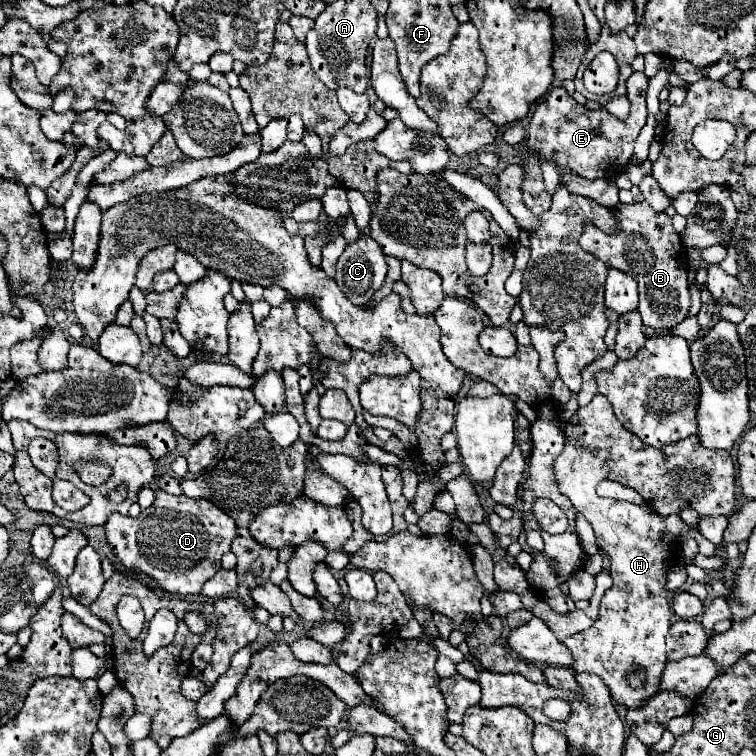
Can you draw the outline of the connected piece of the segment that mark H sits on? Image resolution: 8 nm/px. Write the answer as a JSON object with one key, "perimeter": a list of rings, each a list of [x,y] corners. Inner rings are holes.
{"perimeter":[[[567,440],[563,454],[559,454],[555,460],[555,478],[559,482],[559,490],[565,492],[575,510],[591,522],[597,546],[609,560],[609,568],[605,566],[605,570],[613,578],[613,586],[601,600],[601,610],[595,624],[583,630],[579,636],[569,636],[565,646],[573,654],[575,672],[601,676],[617,704],[623,704],[625,708],[639,708],[643,700],[657,694],[655,682],[659,682],[659,674],[667,664],[665,634],[671,624],[671,606],[665,584],[673,562],[677,560],[675,550],[679,552],[679,544],[685,538],[695,538],[703,556],[713,556],[715,546],[703,538],[697,528],[687,526],[679,514],[665,518],[649,506],[599,498],[596,487],[608,474],[605,463],[587,452],[581,442]],[[631,666],[643,666],[647,670],[649,678],[643,690],[631,690],[631,686],[627,686],[625,674],[631,670]]]}

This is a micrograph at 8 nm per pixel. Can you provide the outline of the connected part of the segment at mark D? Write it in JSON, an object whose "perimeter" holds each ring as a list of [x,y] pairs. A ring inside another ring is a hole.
{"perimeter":[[[163,490],[155,492],[155,502],[141,510],[139,518],[121,516],[115,512],[105,524],[105,536],[113,550],[113,560],[133,572],[141,572],[153,578],[159,588],[171,596],[199,594],[203,584],[221,568],[221,556],[231,550],[235,534],[235,522],[231,522],[231,518],[227,518],[227,514],[223,514],[223,510],[219,510],[215,504],[207,500],[191,500],[187,496],[173,496]]]}

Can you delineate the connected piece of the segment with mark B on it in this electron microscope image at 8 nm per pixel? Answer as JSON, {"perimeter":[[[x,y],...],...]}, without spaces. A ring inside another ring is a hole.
{"perimeter":[[[647,202],[619,204],[611,208],[617,222],[615,234],[605,234],[591,220],[585,222],[579,246],[599,258],[611,268],[633,276],[639,284],[639,314],[645,326],[673,328],[687,318],[689,310],[689,282],[687,282],[687,256],[671,218],[665,212],[655,212]]]}

